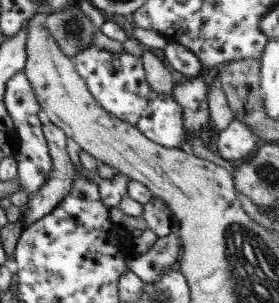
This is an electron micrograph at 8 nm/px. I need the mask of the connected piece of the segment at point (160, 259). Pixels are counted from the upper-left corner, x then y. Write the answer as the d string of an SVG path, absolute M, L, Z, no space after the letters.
M172 226L169 233L157 234L155 242L145 253L126 260L128 270L138 276L143 283L152 283L166 268L175 267L179 260L181 239Z

